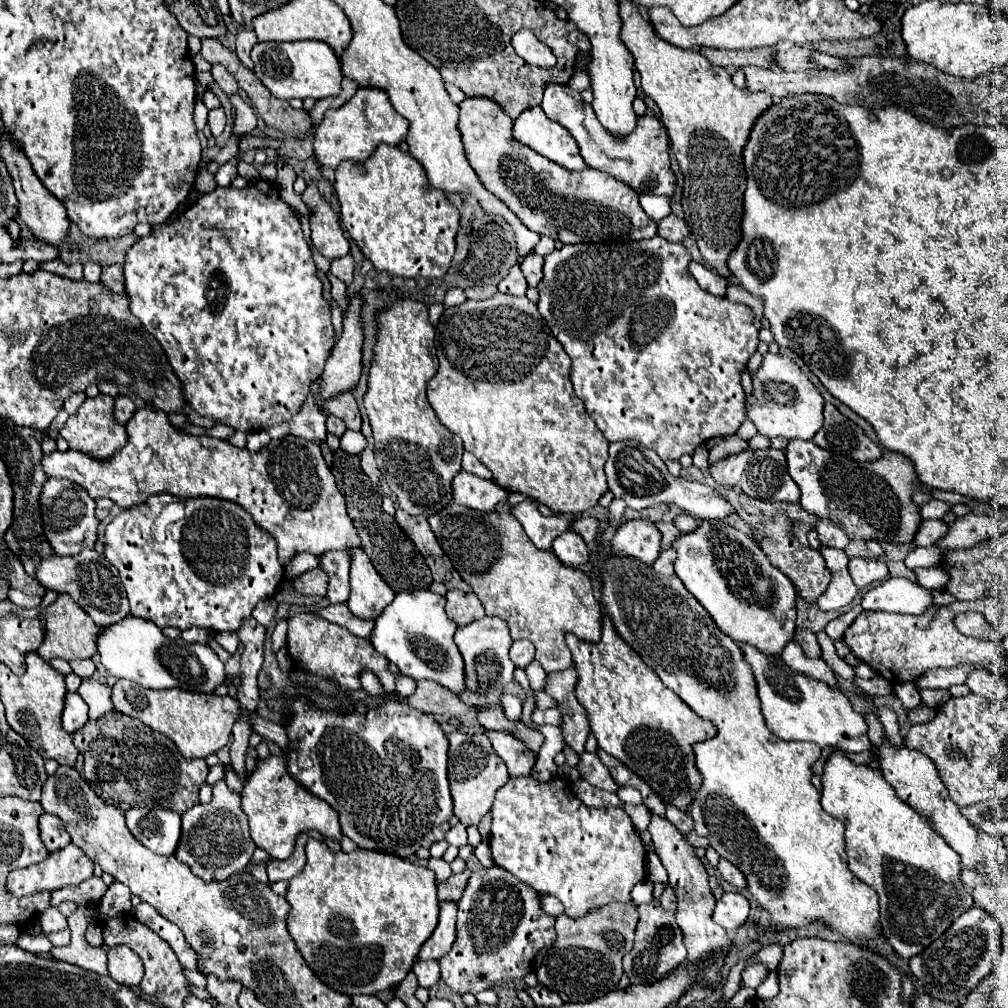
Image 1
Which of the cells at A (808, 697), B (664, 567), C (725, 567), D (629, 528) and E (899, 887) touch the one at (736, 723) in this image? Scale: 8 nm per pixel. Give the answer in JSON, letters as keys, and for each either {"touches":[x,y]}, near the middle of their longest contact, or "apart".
{"A":{"touches":[761,710]},"B":{"touches":[660,574]},"C":{"touches":[705,610]},"D":{"touches":[629,558]},"E":{"touches":[847,860]}}

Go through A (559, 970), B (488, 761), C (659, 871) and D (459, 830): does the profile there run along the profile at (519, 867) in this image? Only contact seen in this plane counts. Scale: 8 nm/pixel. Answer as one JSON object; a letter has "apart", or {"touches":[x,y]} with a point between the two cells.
{"A":{"touches":[596,909]},"B":{"touches":[495,794]},"C":{"touches":[646,865]},"D":"apart"}

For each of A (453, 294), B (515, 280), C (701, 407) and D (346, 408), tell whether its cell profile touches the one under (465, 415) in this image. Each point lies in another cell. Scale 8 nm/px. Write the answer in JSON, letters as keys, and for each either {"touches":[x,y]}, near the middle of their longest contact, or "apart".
{"A":{"touches":[456,305]},"B":{"touches":[509,294]},"C":{"touches":[570,375]},"D":"apart"}

